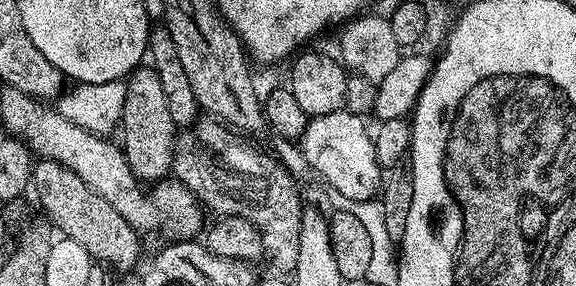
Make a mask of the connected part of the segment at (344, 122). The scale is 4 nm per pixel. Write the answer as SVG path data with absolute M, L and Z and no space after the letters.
M347 111L335 114L323 114L310 119L305 133L301 135L299 145L303 154L314 168L316 175L330 184L329 188L338 192L343 197L353 200L371 200L380 193L382 189L383 169L377 160L373 137L370 129L365 129L366 121L360 116Z

